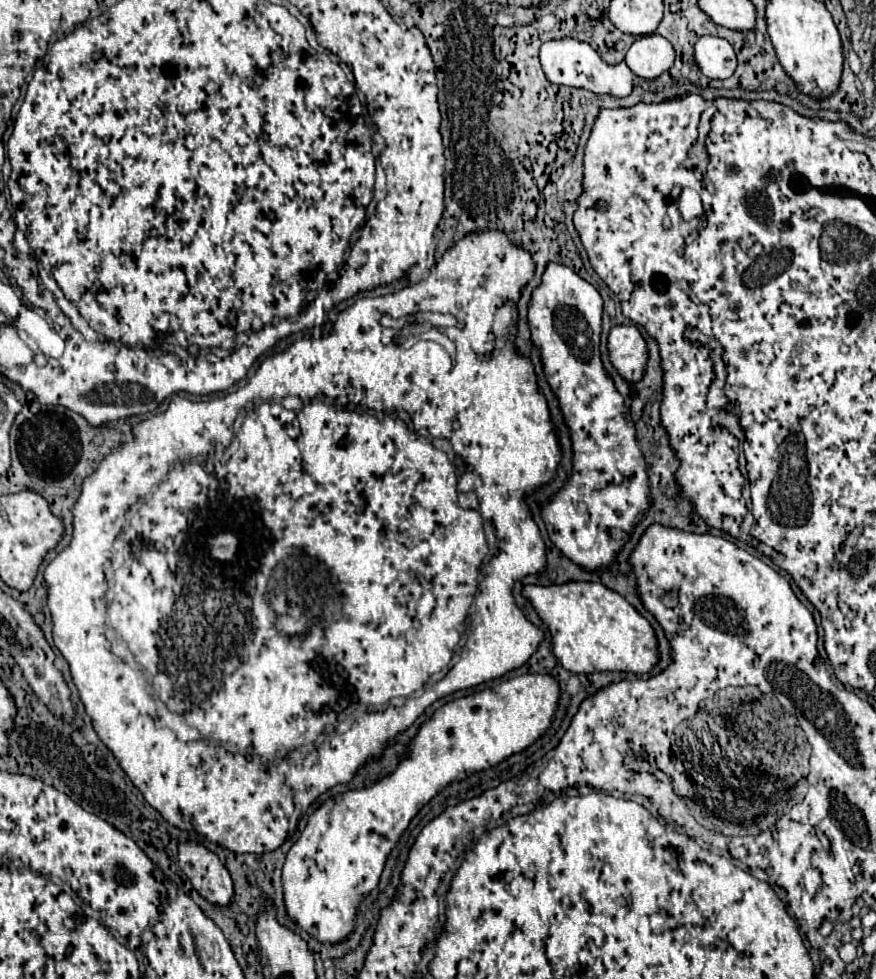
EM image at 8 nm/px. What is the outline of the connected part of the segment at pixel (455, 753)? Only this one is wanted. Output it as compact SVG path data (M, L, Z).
M523 674L503 680L481 692L451 700L435 710L435 714L421 724L419 732L407 746L407 756L385 778L361 790L349 790L327 798L311 816L299 840L287 852L283 866L283 890L287 914L313 938L323 944L341 942L355 924L355 914L361 898L379 884L385 860L395 848L399 836L409 826L409 820L427 804L439 790L453 780L463 780L477 768L491 768L515 752L523 752L541 734L545 734L555 718L559 700L559 686L549 674Z

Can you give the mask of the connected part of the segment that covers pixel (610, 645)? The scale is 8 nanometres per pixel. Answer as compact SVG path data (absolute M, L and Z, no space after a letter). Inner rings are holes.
M565 582L565 584L527 584L521 592L535 608L541 622L549 628L553 636L553 654L559 664L573 674L591 674L591 672L649 672L657 660L657 640L651 624L617 592L609 590L599 582Z

